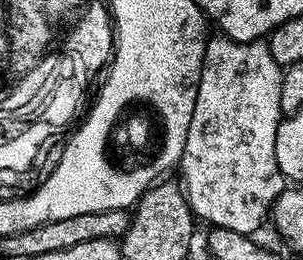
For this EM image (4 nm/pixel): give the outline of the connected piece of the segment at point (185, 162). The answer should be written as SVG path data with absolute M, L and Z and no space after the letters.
M223 36L209 37L206 44L206 52L202 60L202 76L198 80L198 96L194 100L194 116L190 116L190 128L186 132L186 148L182 152L178 163L179 181L182 183L184 197L188 200L188 206L192 209L193 215L201 223L209 222L209 227L221 226L227 230L233 230L239 234L249 236L255 235L255 230L271 215L272 205L278 200L278 196L286 189L286 179L284 173L278 168L276 163L276 153L274 144L276 143L276 129L280 126L280 93L282 92L283 69L274 60L270 52L267 41L257 40L255 42L236 42L232 38Z

